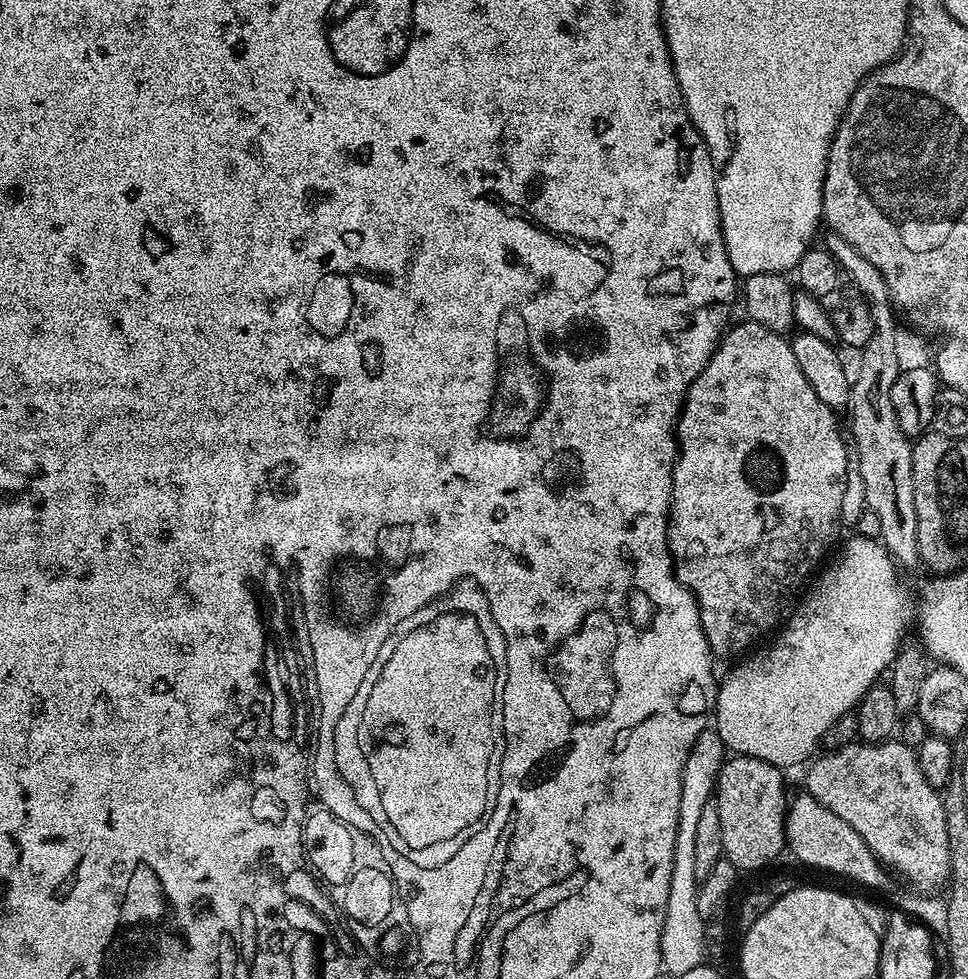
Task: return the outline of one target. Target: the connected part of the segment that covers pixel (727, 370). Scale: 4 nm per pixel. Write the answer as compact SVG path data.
M745 319L743 323L733 323L723 333L715 354L702 374L698 374L696 381L689 386L688 395L684 398L684 406L676 422L678 451L676 468L672 471L672 509L668 511L668 549L672 551L672 567L676 570L676 577L692 591L700 608L702 630L717 657L739 657L747 653L759 636L767 637L785 619L786 613L809 583L808 575L817 571L816 563L827 554L836 536L836 526L841 523L842 494L846 491L846 478L850 474L850 448L844 445L844 436L836 421L837 413L826 406L826 402L814 394L814 386L806 382L806 374L802 374L802 366L798 366L798 358L794 358L791 343L781 333L766 330L766 326L758 322Z

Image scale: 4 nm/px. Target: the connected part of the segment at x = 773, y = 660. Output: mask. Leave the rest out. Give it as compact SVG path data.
M859 534L853 537L837 554L836 561L824 573L819 573L820 581L803 593L786 623L771 637L772 645L744 658L749 660L736 662L741 664L734 665L719 681L714 727L733 753L765 760L781 770L788 770L791 764L800 764L804 759L807 761L817 751L815 748L821 747L826 730L838 718L853 711L883 677L880 675L891 669L905 639L904 592L896 577L898 565L879 539Z

